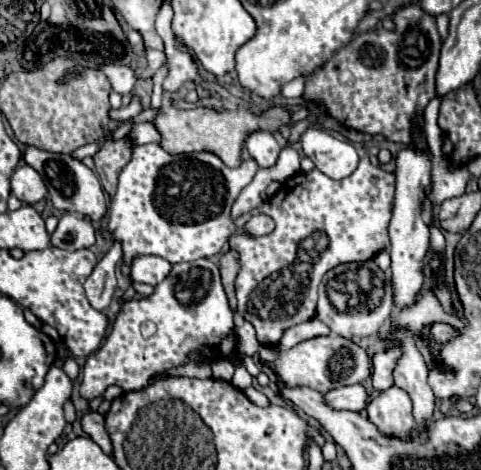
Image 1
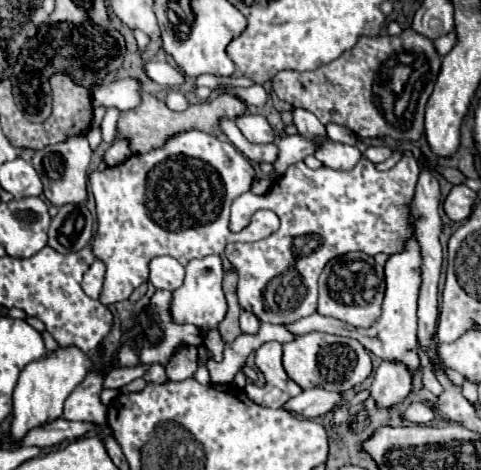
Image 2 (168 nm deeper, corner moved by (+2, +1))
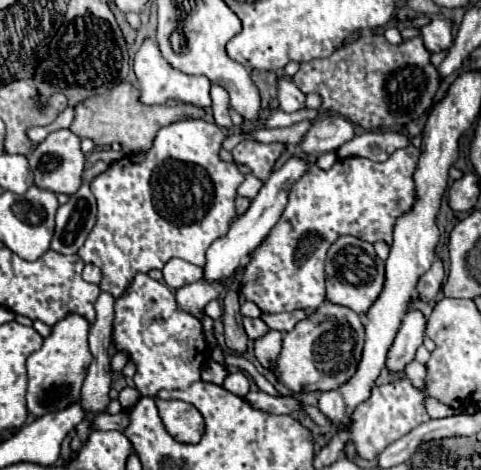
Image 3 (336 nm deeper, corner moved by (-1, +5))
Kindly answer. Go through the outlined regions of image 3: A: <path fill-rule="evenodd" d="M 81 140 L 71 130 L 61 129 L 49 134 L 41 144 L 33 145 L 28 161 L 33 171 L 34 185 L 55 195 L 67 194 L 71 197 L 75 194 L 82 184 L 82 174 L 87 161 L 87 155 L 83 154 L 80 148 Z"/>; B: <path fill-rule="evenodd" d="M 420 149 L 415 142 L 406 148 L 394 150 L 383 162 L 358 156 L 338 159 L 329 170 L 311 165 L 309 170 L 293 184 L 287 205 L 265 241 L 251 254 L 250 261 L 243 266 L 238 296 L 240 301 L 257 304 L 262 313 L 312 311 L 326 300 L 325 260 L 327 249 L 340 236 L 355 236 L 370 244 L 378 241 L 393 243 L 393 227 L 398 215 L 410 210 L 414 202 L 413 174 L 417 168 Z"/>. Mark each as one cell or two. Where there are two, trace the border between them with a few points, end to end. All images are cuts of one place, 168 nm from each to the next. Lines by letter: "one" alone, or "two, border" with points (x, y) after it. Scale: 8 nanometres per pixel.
A: one
B: one

